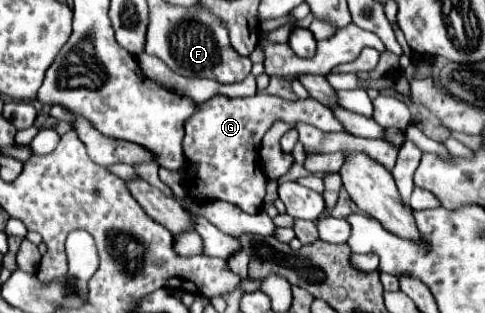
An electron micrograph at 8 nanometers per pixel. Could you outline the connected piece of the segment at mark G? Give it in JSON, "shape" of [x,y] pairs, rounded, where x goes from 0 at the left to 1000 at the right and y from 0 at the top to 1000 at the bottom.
{"shape":[[[528,297],[524,310],[499,316],[441,304],[412,329],[412,361],[400,361],[379,399],[379,495],[392,521],[412,527],[408,559],[392,572],[392,629],[454,636],[491,655],[507,681],[532,681],[540,668],[553,585],[536,527],[536,457],[544,425],[569,387],[586,387],[598,406],[610,406],[610,393],[635,393],[660,419],[709,419],[709,399],[693,380],[693,367],[643,310],[598,323],[557,297]]]}

